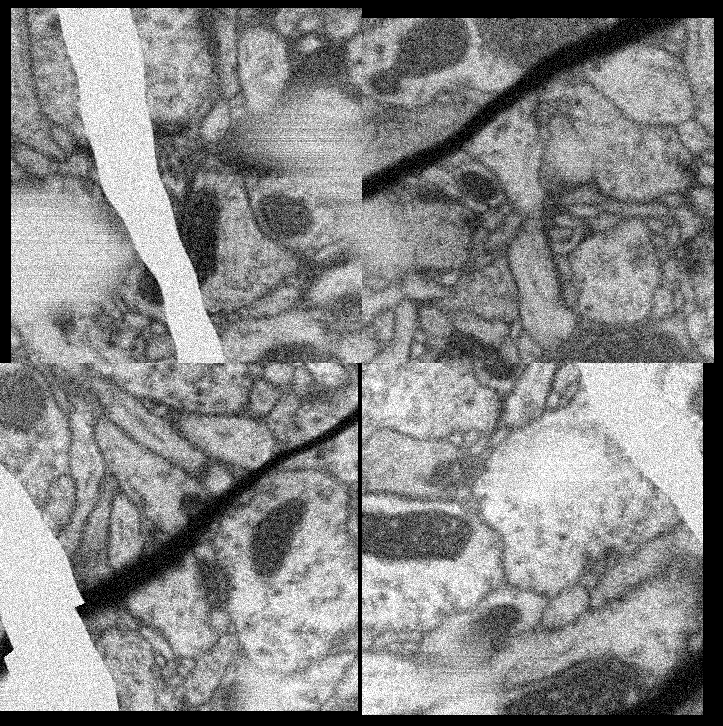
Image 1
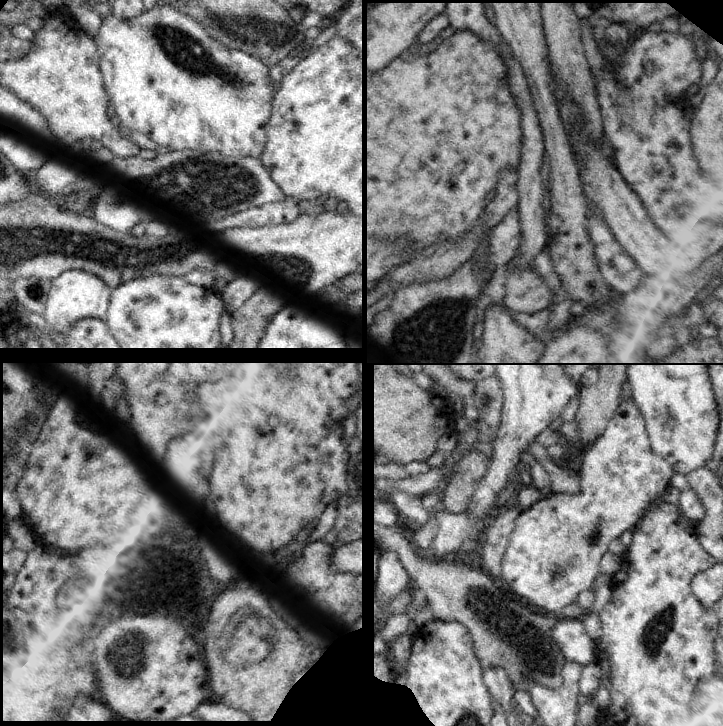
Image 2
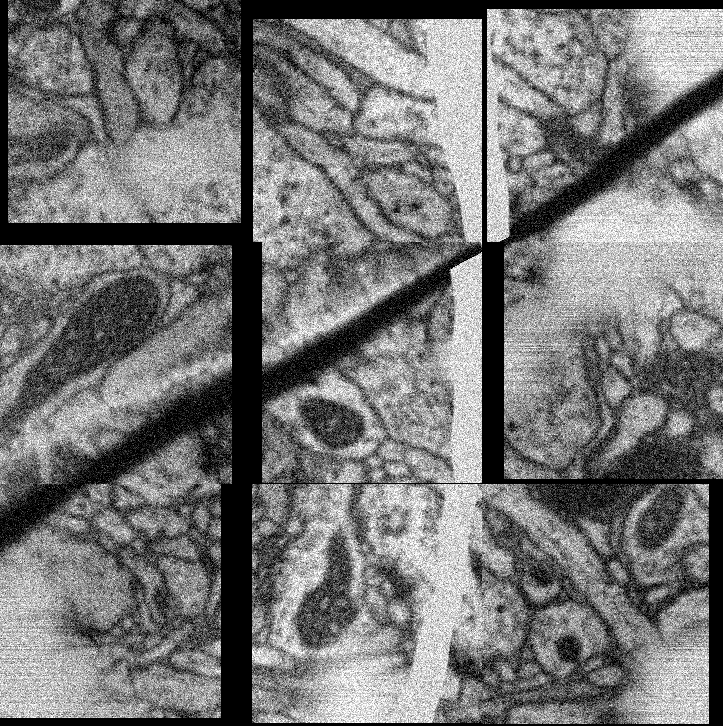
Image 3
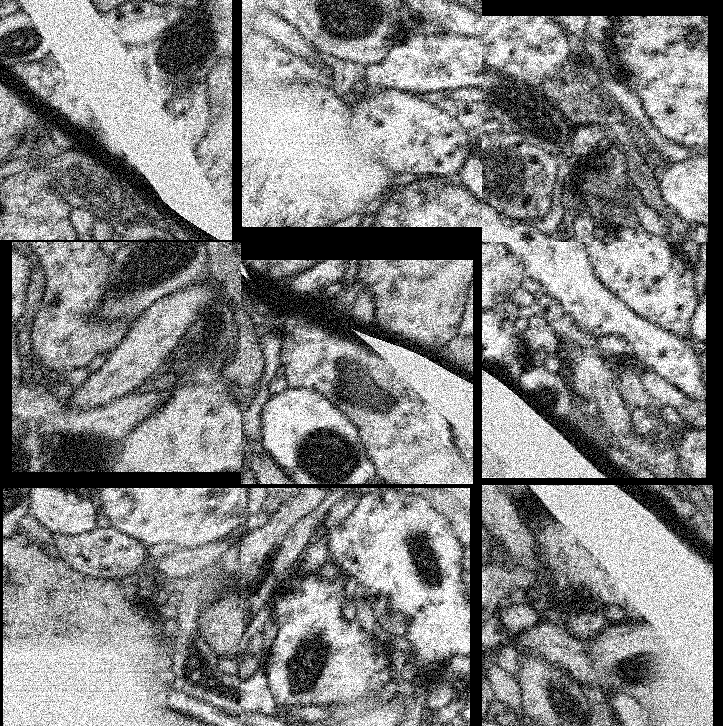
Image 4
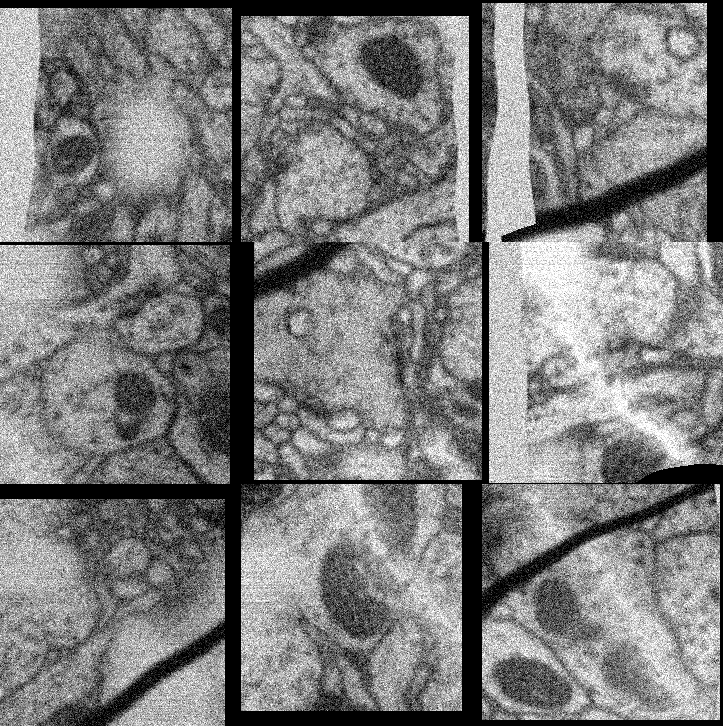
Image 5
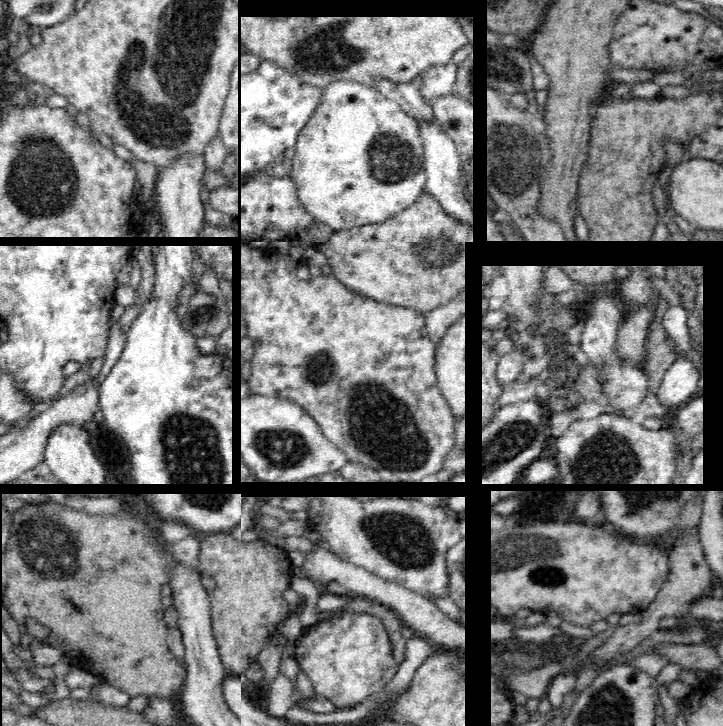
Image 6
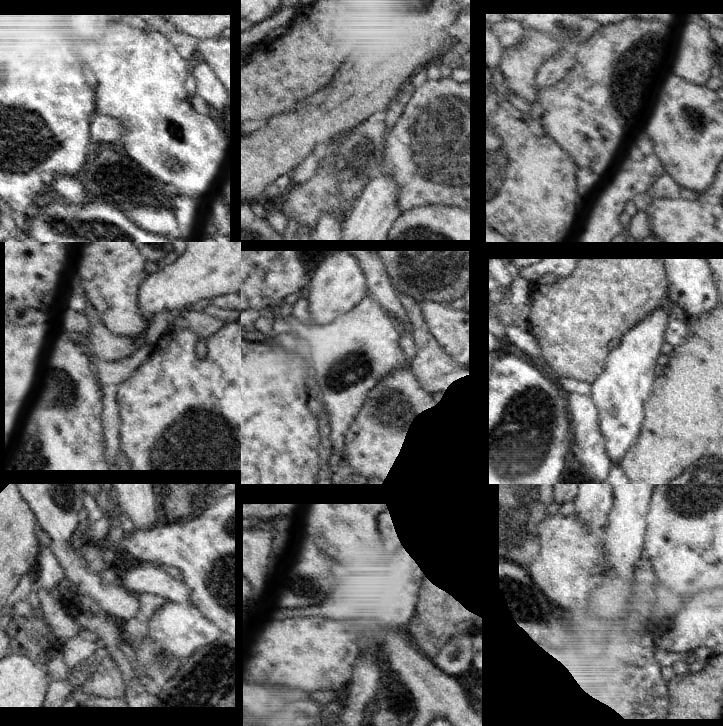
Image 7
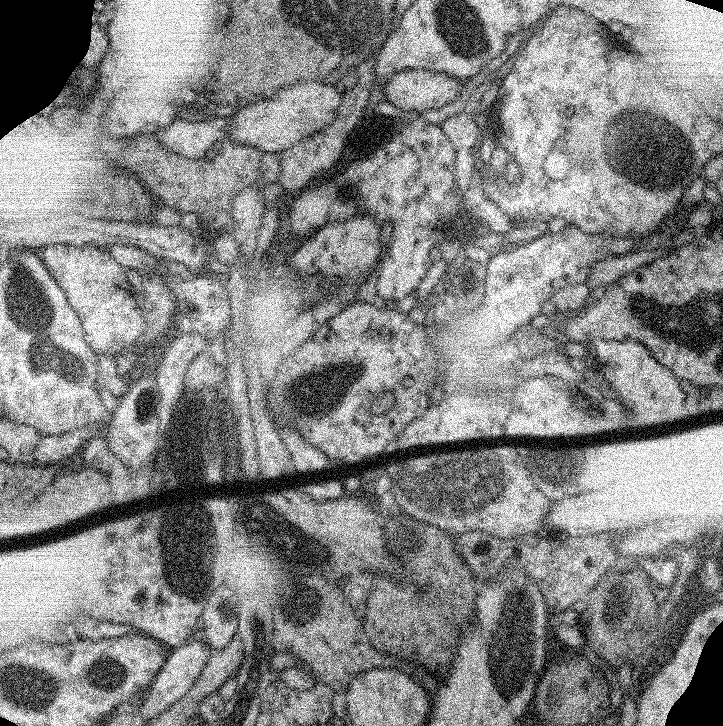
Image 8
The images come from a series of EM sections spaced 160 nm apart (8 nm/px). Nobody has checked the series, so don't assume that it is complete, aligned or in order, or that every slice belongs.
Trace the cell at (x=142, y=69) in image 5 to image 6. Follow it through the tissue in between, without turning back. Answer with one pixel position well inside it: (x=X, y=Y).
(x=444, y=182)

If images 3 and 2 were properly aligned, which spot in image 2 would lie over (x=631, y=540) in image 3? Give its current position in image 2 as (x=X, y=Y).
(x=106, y=645)

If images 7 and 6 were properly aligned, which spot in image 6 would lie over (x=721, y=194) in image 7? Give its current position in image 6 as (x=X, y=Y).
(x=212, y=421)

